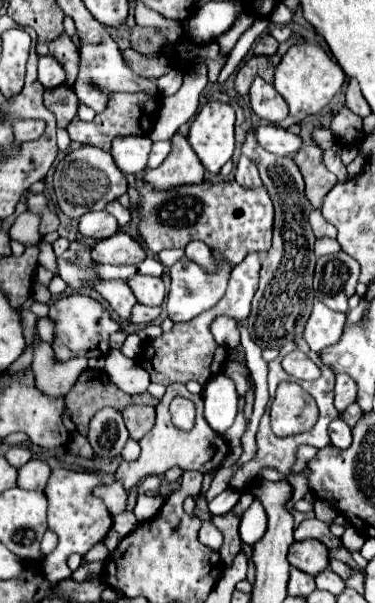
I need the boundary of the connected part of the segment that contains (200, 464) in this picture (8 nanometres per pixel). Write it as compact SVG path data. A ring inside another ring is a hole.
M171 383L167 387L167 393L163 395L161 403L157 405L157 423L155 427L139 441L141 445L141 457L137 461L123 461L117 469L117 481L123 481L125 489L129 491L133 485L137 485L141 479L149 477L149 475L163 475L167 469L171 467L181 467L183 471L199 471L199 473L211 473L211 471L217 471L219 465L223 463L223 459L227 457L227 441L215 433L209 423L205 421L203 417L203 399L201 395L191 395L187 391L185 385L181 383ZM173 397L187 397L195 403L197 407L197 421L195 421L195 427L191 431L179 431L177 427L173 427L171 423L171 415L169 415L169 403Z

